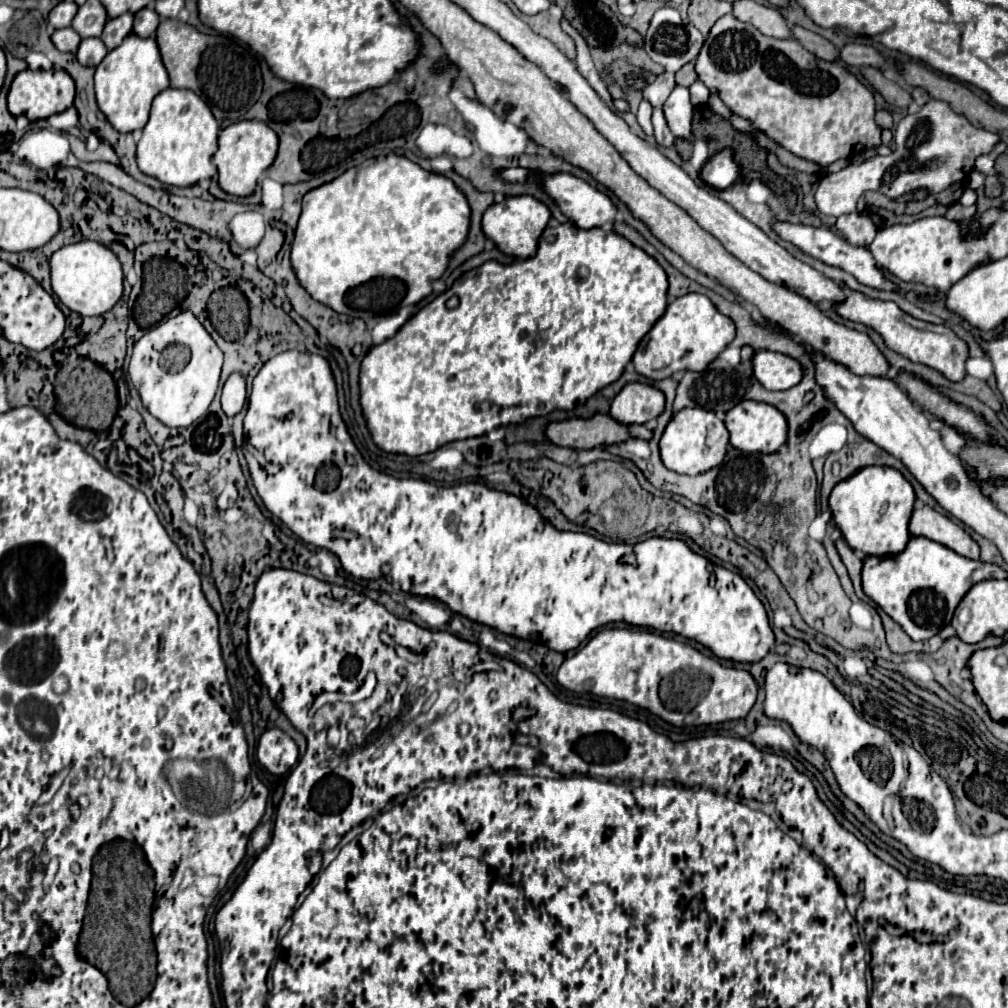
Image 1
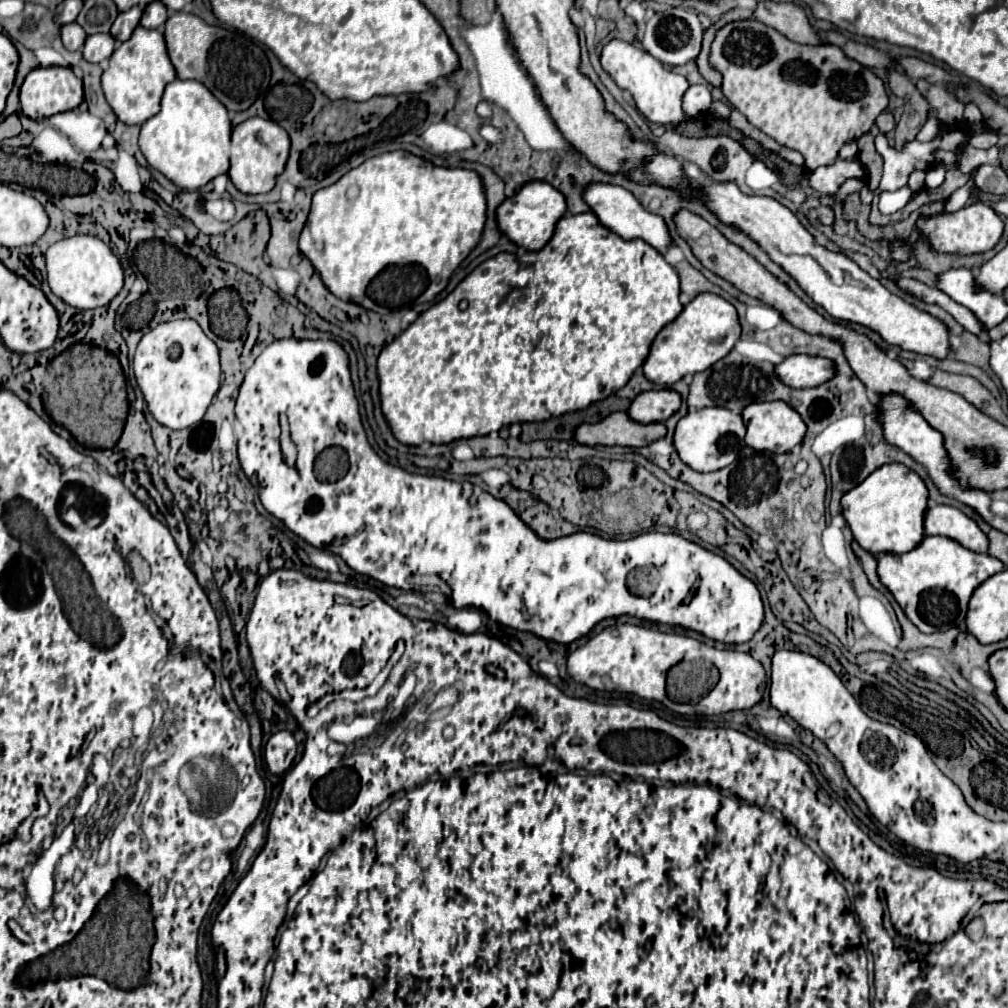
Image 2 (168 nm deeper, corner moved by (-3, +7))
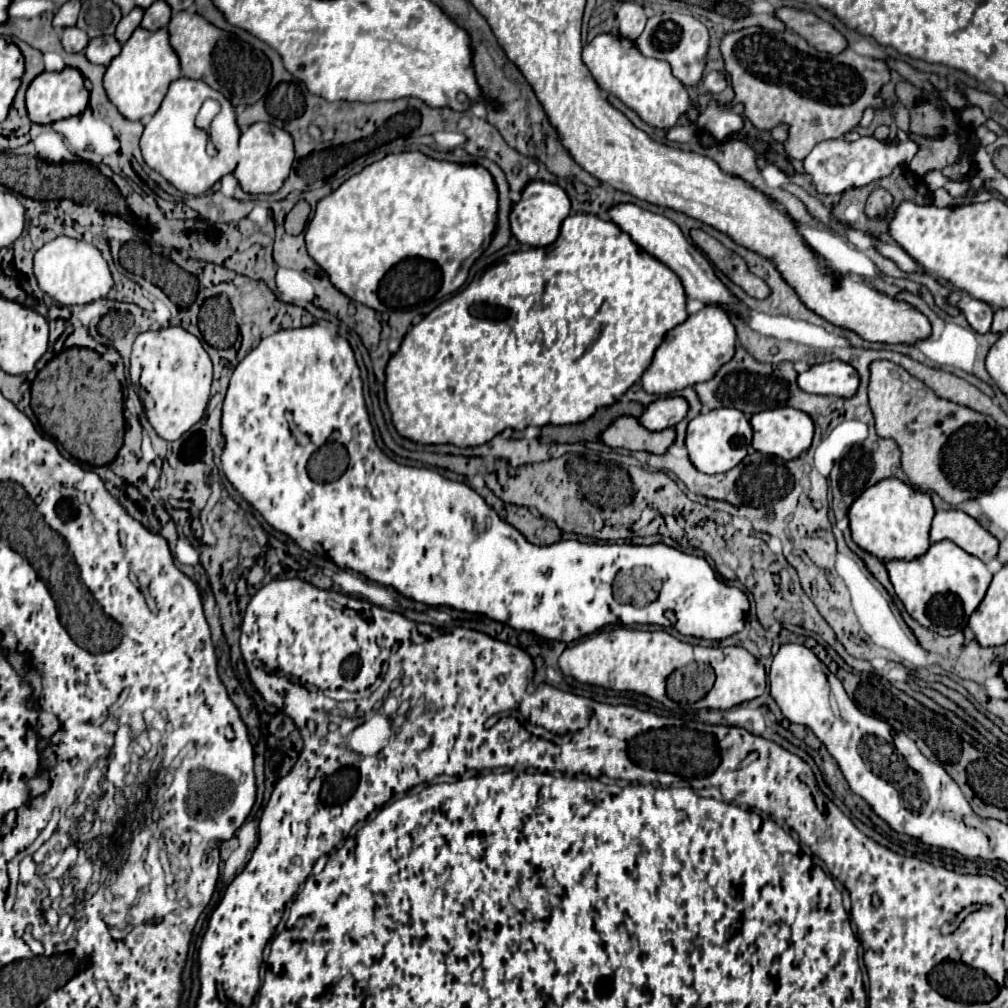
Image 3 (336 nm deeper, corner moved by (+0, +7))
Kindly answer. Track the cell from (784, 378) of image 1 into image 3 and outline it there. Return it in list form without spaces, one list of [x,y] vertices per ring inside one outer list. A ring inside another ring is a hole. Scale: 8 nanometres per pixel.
[[[828,361],[814,365],[810,371],[798,375],[798,385],[806,393],[820,393],[850,399],[856,395],[860,377],[856,369],[844,361]]]

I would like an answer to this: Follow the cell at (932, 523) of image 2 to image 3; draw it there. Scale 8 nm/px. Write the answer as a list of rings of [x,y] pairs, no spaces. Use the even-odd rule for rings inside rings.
[[[950,509],[950,511],[936,511],[932,529],[930,529],[930,541],[938,543],[950,539],[970,555],[982,559],[984,563],[990,563],[998,553],[998,539],[988,533],[976,519],[972,519],[968,513]]]

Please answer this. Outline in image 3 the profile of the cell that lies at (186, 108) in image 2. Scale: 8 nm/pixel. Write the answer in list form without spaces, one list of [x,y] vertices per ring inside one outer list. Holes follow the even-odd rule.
[[[180,77],[170,83],[170,89],[160,105],[160,109],[150,117],[150,121],[144,127],[144,135],[140,141],[142,157],[148,167],[158,171],[168,183],[172,183],[178,191],[186,195],[202,195],[208,191],[216,181],[220,181],[224,175],[232,173],[238,165],[238,139],[240,129],[236,125],[236,113],[232,103],[222,95],[216,93],[210,85],[204,81],[194,81]],[[204,99],[216,99],[222,105],[220,115],[212,121],[210,131],[202,131],[194,125],[194,117],[204,103]],[[206,139],[212,139],[218,155],[210,157],[206,153]]]

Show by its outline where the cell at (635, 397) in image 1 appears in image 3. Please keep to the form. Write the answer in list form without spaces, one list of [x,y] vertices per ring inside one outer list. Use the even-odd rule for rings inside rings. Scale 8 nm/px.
[[[666,397],[650,403],[640,417],[640,423],[650,431],[664,431],[680,423],[688,413],[688,403],[684,397]]]

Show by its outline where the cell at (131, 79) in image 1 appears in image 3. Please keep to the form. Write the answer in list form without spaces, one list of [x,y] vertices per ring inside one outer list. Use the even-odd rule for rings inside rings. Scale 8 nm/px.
[[[142,27],[124,43],[122,53],[112,59],[108,71],[104,75],[104,89],[110,101],[118,107],[118,111],[132,121],[146,121],[158,109],[168,91],[168,85],[180,77],[180,61],[176,51],[170,45],[168,29],[162,27],[158,31],[146,31]]]

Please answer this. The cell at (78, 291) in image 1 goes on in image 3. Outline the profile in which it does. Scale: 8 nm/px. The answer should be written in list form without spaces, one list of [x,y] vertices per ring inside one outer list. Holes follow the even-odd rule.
[[[56,237],[54,241],[46,243],[44,247],[40,247],[36,251],[34,275],[36,275],[38,287],[48,297],[52,297],[54,301],[58,301],[66,307],[86,305],[86,303],[104,299],[114,285],[108,263],[104,261],[102,253],[94,245],[90,245],[86,241],[70,239],[70,237]]]

